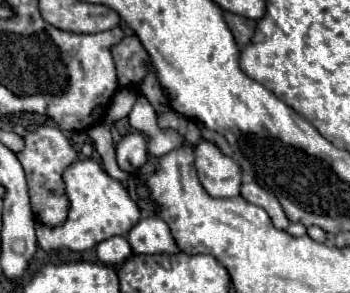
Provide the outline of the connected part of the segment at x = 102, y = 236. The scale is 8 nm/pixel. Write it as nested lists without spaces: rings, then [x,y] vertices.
[[[79,159],[71,163],[63,171],[63,181],[69,199],[67,221],[57,227],[49,227],[41,221],[35,223],[37,241],[45,251],[59,251],[59,249],[87,251],[113,235],[127,235],[129,229],[141,219],[141,211],[137,203],[129,197],[127,189],[119,181],[111,179],[93,159]]]

